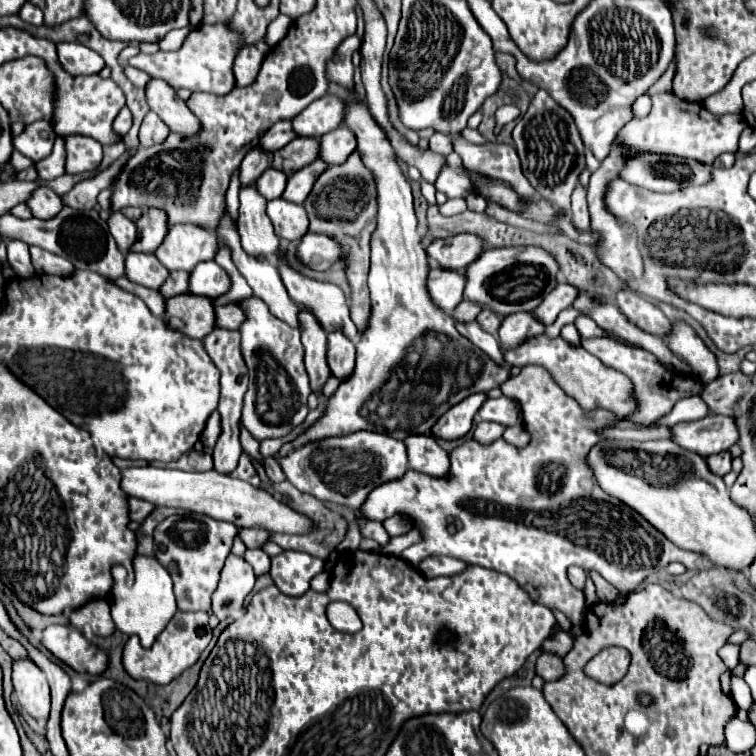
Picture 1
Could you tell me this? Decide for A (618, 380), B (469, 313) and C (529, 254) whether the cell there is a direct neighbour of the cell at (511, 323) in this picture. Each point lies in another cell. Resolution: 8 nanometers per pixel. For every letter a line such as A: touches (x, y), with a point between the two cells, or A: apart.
A: touches (522, 342)
B: apart
C: touches (517, 312)

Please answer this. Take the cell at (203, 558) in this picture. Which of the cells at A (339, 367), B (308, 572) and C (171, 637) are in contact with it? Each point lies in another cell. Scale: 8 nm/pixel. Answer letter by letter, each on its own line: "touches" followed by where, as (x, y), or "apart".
A: apart
B: apart
C: touches (191, 610)

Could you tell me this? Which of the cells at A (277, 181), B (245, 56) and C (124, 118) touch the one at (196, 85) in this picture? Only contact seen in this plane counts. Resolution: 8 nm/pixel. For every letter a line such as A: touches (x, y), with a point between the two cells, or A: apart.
A: apart
B: touches (232, 66)
C: apart

